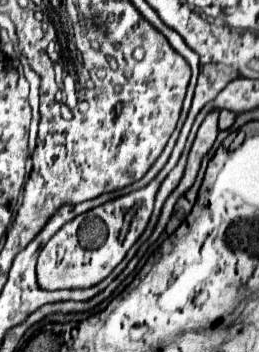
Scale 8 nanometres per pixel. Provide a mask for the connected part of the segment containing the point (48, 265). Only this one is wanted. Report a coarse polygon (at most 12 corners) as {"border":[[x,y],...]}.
{"border":[[148,186],[62,226],[40,252],[46,290],[88,288],[144,232],[156,190]]}

